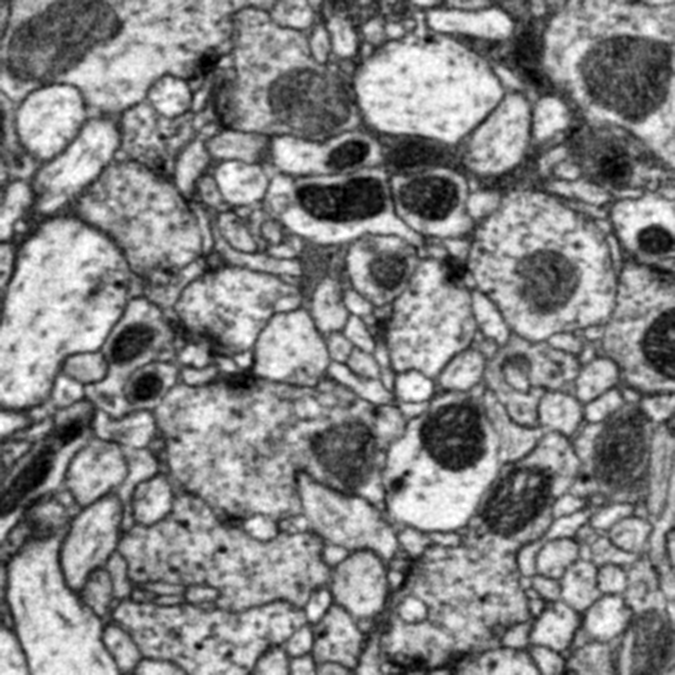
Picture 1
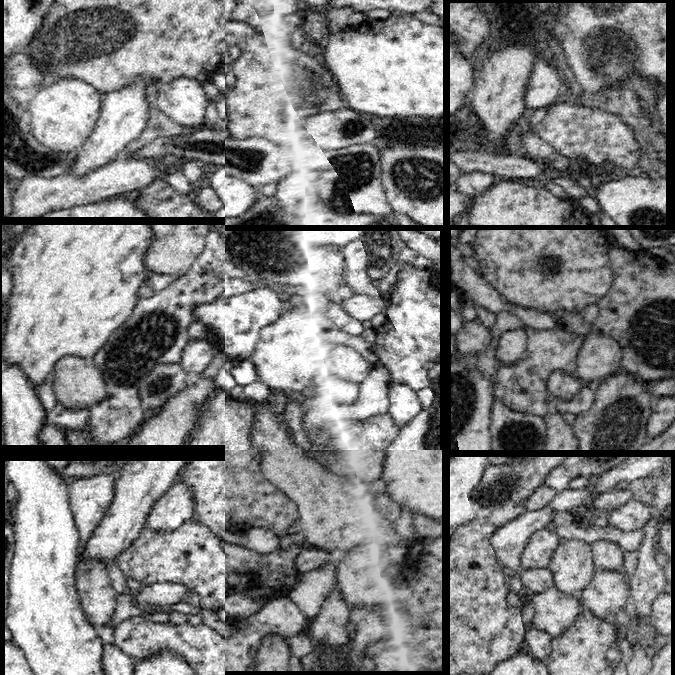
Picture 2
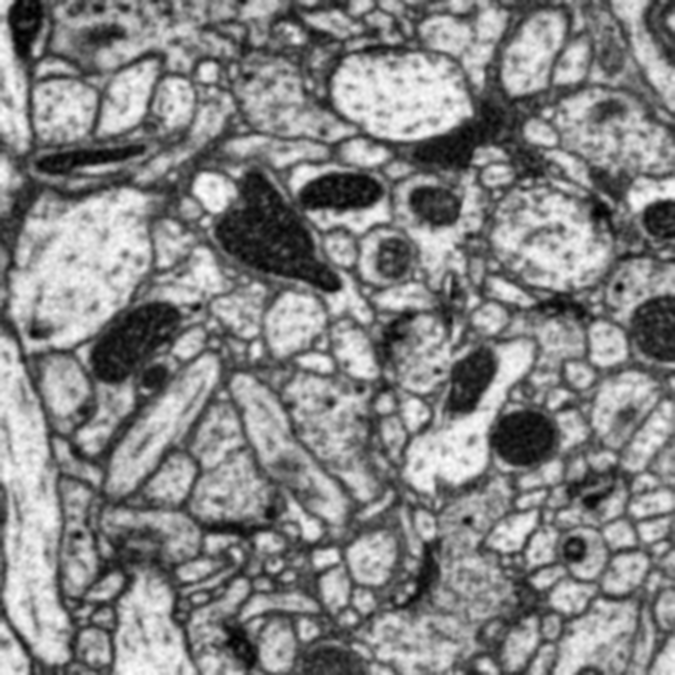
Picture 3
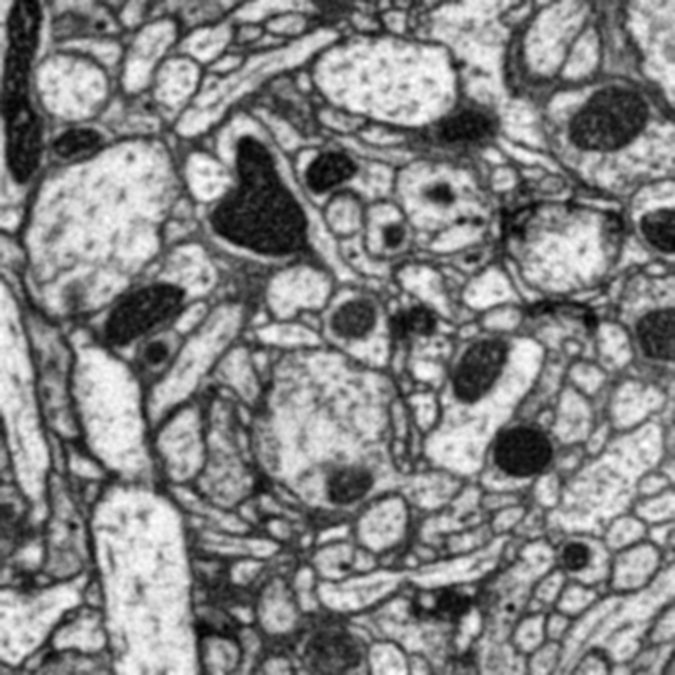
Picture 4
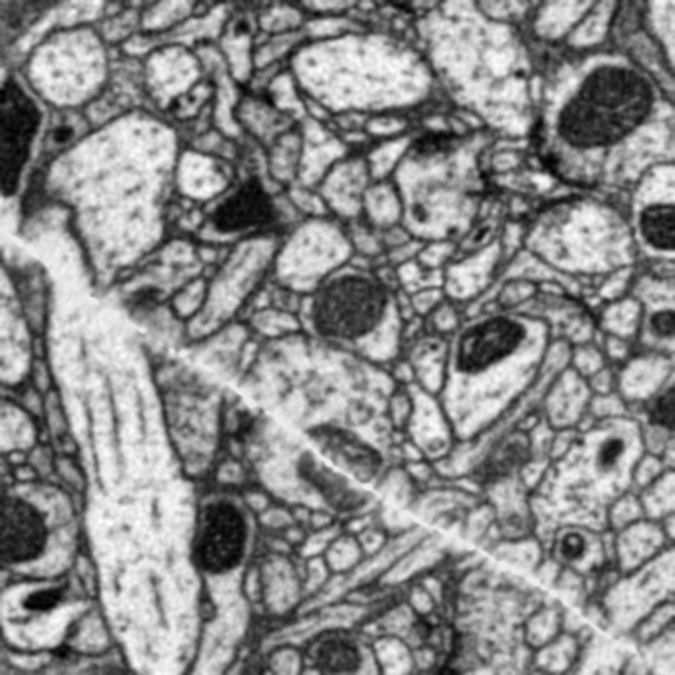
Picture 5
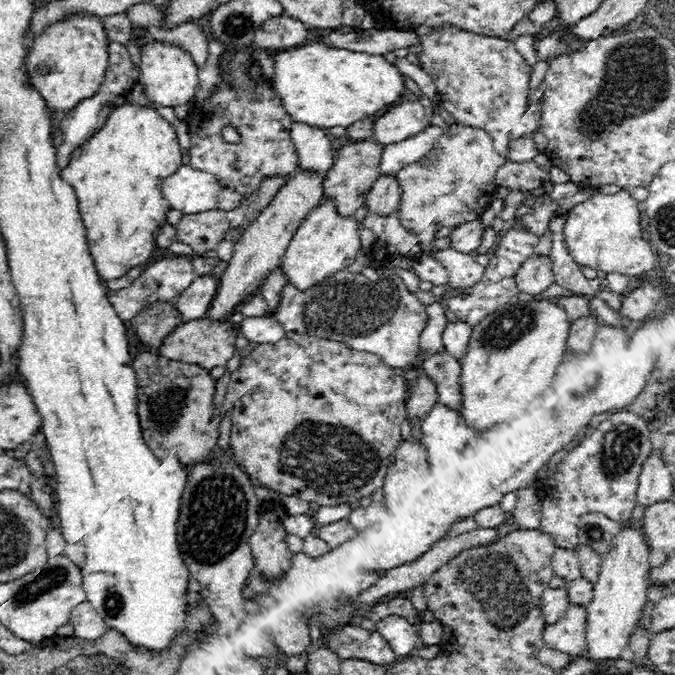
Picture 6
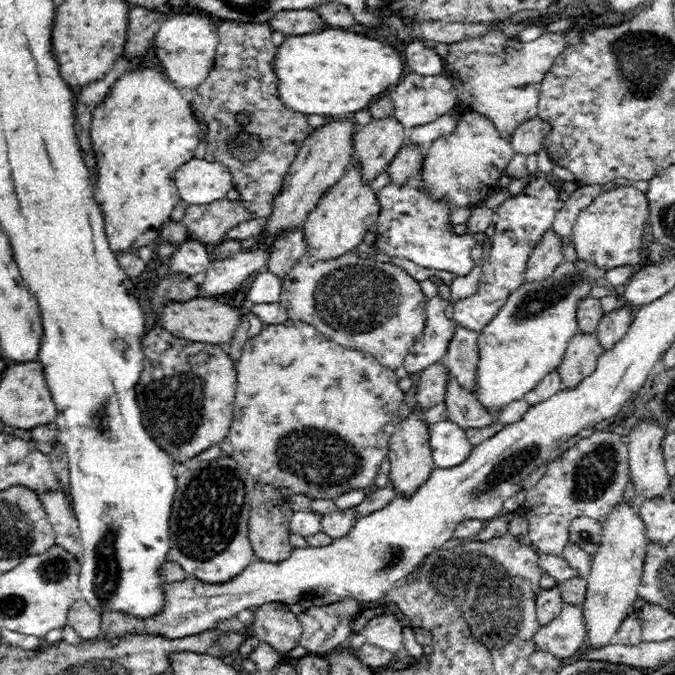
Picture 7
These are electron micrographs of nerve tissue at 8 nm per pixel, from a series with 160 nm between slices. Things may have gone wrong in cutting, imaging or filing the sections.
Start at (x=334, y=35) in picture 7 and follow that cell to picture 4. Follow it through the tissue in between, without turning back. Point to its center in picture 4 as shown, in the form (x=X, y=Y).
(x=393, y=83)

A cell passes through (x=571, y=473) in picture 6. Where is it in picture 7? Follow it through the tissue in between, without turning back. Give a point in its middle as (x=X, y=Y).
(x=588, y=480)

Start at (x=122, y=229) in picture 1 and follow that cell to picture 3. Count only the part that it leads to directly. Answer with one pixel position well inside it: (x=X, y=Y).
(x=172, y=246)

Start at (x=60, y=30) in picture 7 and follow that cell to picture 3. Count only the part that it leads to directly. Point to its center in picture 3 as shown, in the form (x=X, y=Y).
(x=64, y=111)

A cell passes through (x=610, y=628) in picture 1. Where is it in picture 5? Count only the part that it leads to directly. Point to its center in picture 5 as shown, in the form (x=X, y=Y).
(x=640, y=541)

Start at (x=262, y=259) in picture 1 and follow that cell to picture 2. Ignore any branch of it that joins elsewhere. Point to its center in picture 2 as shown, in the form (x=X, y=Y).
(x=156, y=333)

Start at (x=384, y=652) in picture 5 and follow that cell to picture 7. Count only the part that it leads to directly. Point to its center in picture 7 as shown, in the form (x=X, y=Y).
(x=384, y=630)

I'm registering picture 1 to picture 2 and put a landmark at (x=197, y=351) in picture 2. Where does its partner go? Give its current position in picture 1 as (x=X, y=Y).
(x=190, y=341)

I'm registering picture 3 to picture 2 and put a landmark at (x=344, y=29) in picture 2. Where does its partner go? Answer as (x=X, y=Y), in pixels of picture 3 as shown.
(x=356, y=58)

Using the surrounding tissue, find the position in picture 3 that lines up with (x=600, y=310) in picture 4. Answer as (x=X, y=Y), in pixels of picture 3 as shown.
(x=601, y=297)

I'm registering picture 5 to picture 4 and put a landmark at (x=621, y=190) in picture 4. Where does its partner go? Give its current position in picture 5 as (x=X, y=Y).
(x=614, y=186)

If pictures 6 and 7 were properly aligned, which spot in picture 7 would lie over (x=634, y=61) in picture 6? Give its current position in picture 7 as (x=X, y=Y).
(x=633, y=64)

